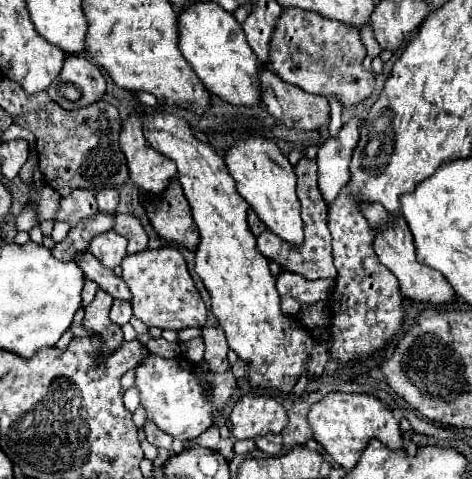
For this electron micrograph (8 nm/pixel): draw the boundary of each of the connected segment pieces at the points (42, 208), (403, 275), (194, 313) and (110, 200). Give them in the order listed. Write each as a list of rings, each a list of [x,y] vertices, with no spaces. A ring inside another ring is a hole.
[[[45,186],[37,194],[31,194],[31,198],[29,198],[29,202],[39,202],[39,220],[55,220],[59,200],[61,200],[59,192],[55,192],[49,186]]]
[[[357,200],[359,210],[363,212],[363,216],[367,218],[369,226],[375,232],[373,238],[373,250],[379,256],[381,264],[387,266],[399,280],[399,288],[401,294],[411,298],[411,300],[419,300],[419,302],[431,302],[431,304],[443,304],[455,298],[455,292],[451,290],[451,286],[447,284],[447,280],[443,278],[443,274],[439,274],[437,270],[431,270],[427,264],[419,264],[415,258],[415,246],[413,246],[413,234],[405,222],[405,218],[399,214],[391,214],[387,212],[381,204],[377,202],[363,202]]]
[[[163,246],[159,250],[143,250],[137,254],[127,254],[121,262],[123,280],[131,290],[133,314],[143,324],[183,330],[183,328],[203,328],[207,318],[207,308],[201,294],[195,288],[195,282],[187,270],[183,254],[175,246]]]
[[[115,188],[99,190],[99,194],[97,194],[97,204],[99,204],[99,210],[101,210],[101,212],[113,214],[115,208],[117,208],[117,202],[119,202],[119,192],[117,192]]]

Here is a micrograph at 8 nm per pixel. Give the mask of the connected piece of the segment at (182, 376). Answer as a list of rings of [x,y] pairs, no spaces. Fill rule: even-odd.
[[[149,354],[143,362],[137,366],[137,380],[135,386],[141,394],[141,404],[147,410],[147,418],[153,420],[163,432],[167,432],[173,438],[179,440],[195,440],[199,434],[203,434],[211,424],[213,416],[223,410],[223,406],[231,400],[231,396],[237,390],[237,378],[233,376],[231,368],[223,374],[215,374],[213,370],[207,370],[207,364],[193,364],[187,358],[161,358]],[[197,374],[203,374],[205,380],[211,382],[211,392],[205,394]]]

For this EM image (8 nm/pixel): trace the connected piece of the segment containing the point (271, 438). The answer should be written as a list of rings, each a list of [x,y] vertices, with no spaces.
[[[265,434],[265,436],[255,438],[255,444],[257,444],[259,450],[263,450],[263,452],[267,452],[271,456],[277,456],[283,442],[281,442],[281,436],[279,434],[277,436],[275,434]]]

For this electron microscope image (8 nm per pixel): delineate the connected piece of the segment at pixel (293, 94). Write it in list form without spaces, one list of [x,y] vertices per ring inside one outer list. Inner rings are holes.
[[[269,68],[261,70],[259,80],[265,108],[287,126],[319,130],[329,120],[329,104],[325,96],[307,94],[305,90],[299,90],[299,86],[283,82]]]

